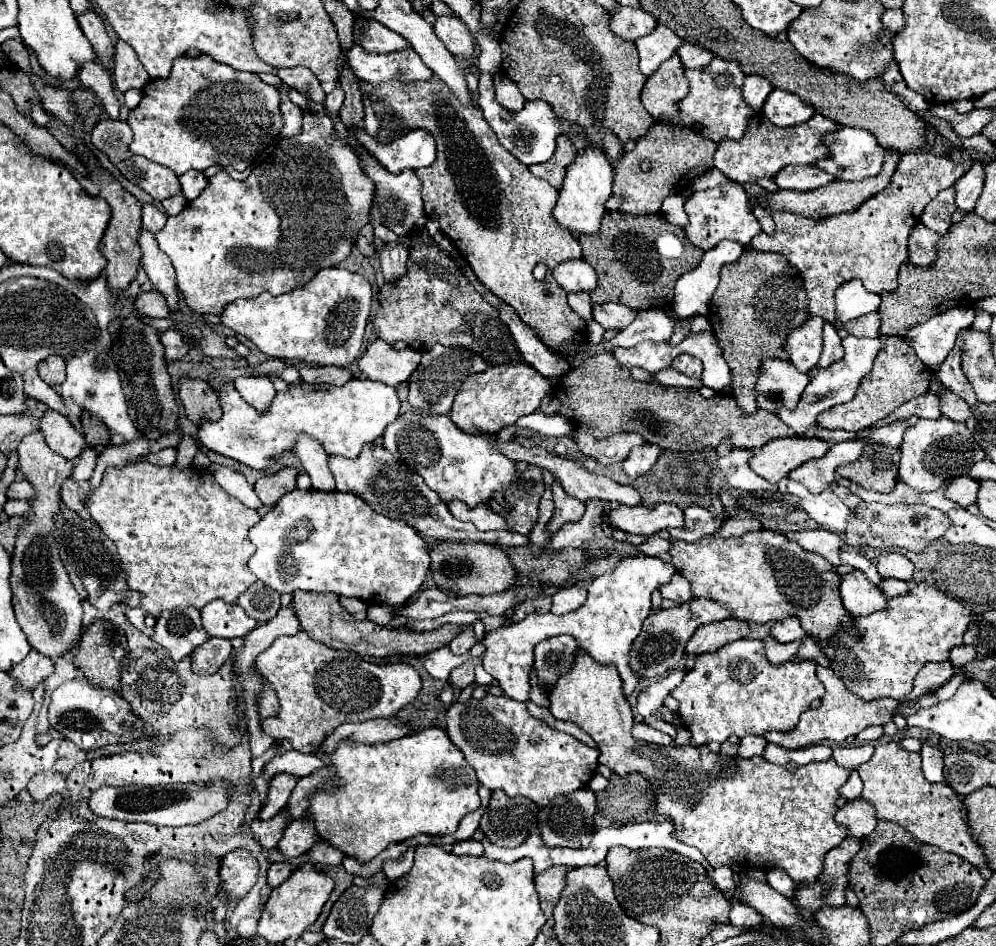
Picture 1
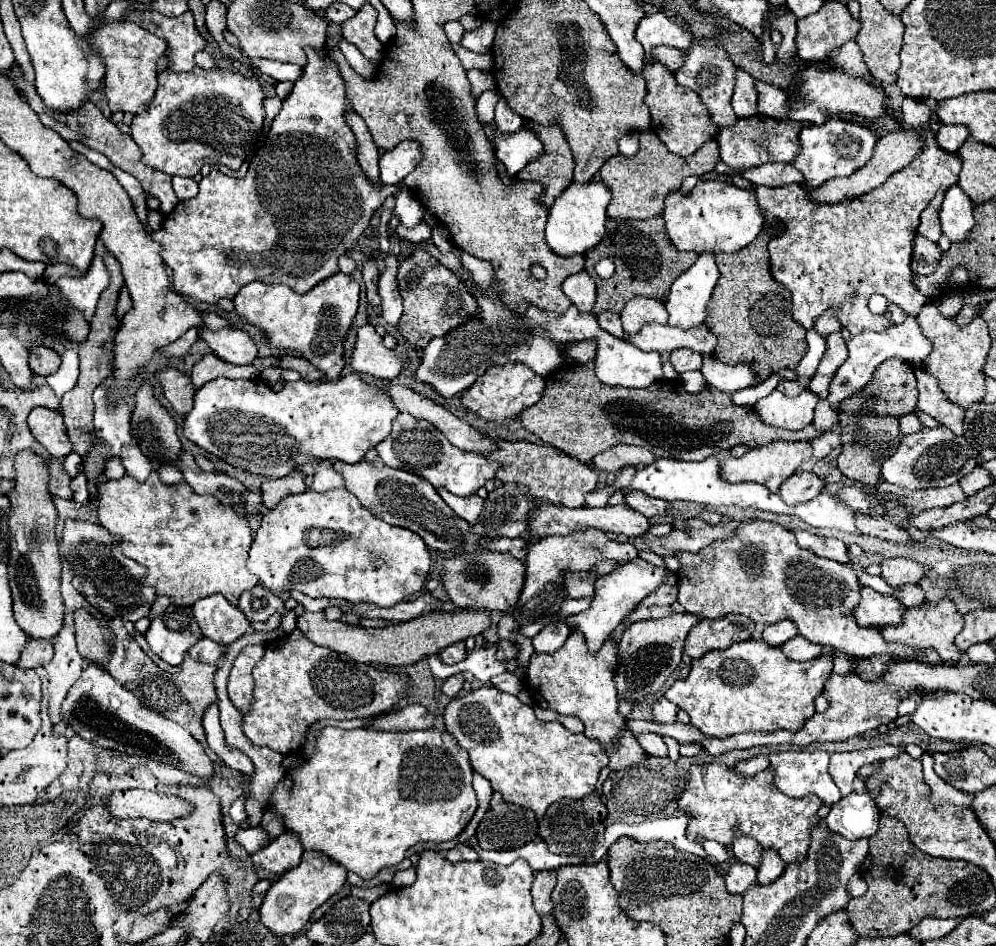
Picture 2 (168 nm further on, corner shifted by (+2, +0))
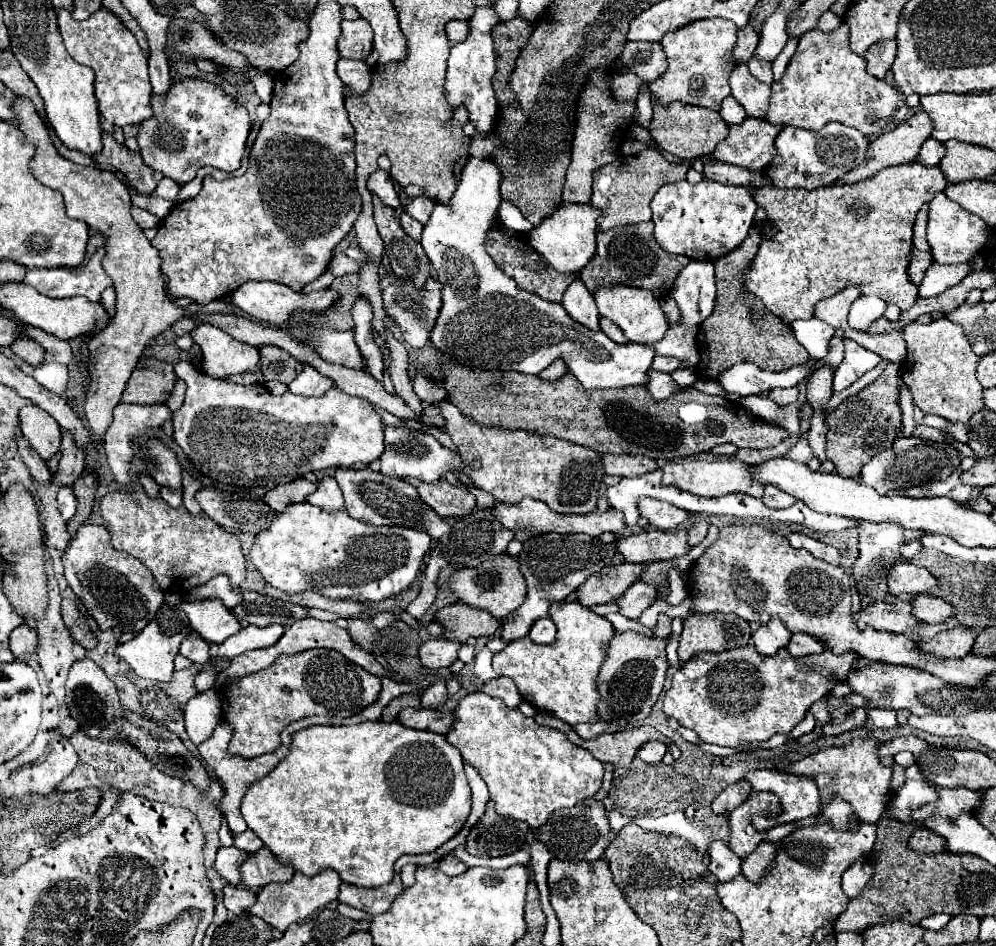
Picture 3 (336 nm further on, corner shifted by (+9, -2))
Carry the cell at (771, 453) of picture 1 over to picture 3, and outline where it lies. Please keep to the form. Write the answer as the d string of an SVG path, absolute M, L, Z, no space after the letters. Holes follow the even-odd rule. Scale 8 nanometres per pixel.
M683 459L679 463L675 461L663 461L663 483L675 485L683 491L701 495L701 497L721 497L727 493L747 493L753 497L763 495L763 485L755 483L751 477L751 467L749 463L743 463L739 459L721 459L721 461L705 461L705 459Z

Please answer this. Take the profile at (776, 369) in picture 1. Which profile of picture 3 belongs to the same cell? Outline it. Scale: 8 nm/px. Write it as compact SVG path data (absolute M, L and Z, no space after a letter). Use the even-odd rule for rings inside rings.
M791 387L791 389L773 389L769 391L769 399L775 401L777 405L791 405L797 401L797 395L799 395L799 389L797 387Z

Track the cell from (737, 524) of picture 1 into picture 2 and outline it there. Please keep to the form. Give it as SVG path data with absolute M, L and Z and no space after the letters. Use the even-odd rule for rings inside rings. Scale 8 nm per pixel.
M698 517L688 519L686 521L686 531L682 529L672 529L670 535L664 537L654 537L650 533L644 533L640 537L630 537L624 539L628 543L632 543L638 551L652 551L660 557L670 557L678 551L690 551L690 553L698 553L702 547L710 545L716 539L726 539L736 531L738 523L736 521L728 521L728 523L718 523L718 525L710 525Z

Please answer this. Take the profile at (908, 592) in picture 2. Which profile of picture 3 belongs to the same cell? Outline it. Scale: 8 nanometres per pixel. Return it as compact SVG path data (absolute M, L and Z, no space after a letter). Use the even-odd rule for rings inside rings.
M915 595L911 599L911 607L913 607L911 613L925 623L941 623L953 615L953 607L945 603L941 597L933 595Z

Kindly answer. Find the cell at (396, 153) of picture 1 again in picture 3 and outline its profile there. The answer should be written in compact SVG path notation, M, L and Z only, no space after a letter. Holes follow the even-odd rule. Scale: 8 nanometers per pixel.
M377 169L375 173L371 173L369 181L367 181L367 189L371 193L375 193L385 205L389 207L399 207L399 197L397 197L397 191L395 191L395 183L389 181L389 173L385 173L383 169Z

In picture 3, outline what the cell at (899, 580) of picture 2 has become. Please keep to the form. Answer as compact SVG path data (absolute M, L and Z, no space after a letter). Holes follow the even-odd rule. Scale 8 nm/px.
M895 563L887 575L887 587L891 595L929 593L935 585L937 581L927 569L911 563Z

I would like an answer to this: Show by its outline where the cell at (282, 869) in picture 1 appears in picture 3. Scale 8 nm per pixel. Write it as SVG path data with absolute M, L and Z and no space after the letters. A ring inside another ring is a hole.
M227 887L225 889L225 907L237 915L249 909L249 903L257 901L257 895L245 887Z

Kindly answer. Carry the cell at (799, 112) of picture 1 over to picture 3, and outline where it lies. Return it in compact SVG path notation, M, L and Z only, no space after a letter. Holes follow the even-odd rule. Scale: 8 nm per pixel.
M737 65L731 73L731 95L745 107L749 117L765 119L769 111L771 85L759 83L745 65Z

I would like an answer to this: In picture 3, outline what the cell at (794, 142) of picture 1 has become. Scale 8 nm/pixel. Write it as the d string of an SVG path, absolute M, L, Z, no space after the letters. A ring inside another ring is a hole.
M747 117L739 125L729 125L729 135L717 143L713 157L721 163L761 171L777 155L775 137L781 129L783 127L771 125L765 119Z

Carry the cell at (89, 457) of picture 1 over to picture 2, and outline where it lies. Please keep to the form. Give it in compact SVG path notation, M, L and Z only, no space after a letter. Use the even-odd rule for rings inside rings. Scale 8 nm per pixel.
M68 453L68 455L64 457L62 467L64 467L64 471L66 471L70 477L76 477L76 475L80 473L80 463L82 463L82 457L78 457L78 453Z

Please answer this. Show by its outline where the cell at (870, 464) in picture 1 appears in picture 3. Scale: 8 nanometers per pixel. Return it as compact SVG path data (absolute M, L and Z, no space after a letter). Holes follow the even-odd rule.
M889 363L887 369L867 385L863 391L847 397L839 407L827 415L827 459L835 465L837 473L849 479L859 479L861 469L873 455L885 451L893 445L901 429L901 409L899 409L899 365Z

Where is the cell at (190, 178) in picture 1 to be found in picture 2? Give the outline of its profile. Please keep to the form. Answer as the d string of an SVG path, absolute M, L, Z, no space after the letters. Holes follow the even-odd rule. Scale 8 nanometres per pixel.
M172 177L172 187L174 187L174 193L180 201L186 201L186 199L192 199L198 195L198 183L194 179Z

